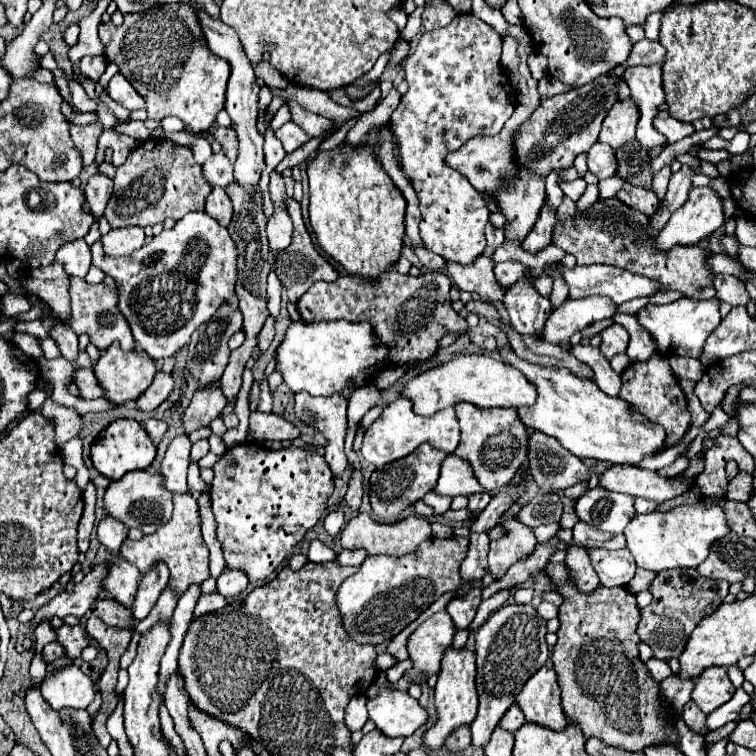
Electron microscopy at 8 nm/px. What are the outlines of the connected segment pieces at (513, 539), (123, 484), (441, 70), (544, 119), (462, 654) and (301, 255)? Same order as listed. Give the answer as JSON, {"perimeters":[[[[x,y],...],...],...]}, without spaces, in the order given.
{"perimeters":[[[[503,514],[501,526],[507,532],[499,540],[493,540],[489,550],[489,574],[495,580],[501,580],[515,562],[527,558],[537,546],[533,530],[525,526],[517,514]]],[[[137,470],[137,472],[127,472],[123,478],[113,480],[109,488],[105,490],[103,498],[103,508],[107,516],[113,516],[115,520],[123,522],[127,528],[139,528],[143,534],[155,534],[159,526],[171,518],[171,492],[163,488],[159,474],[149,472],[149,470]]],[[[457,14],[445,28],[425,32],[415,52],[405,60],[405,74],[409,90],[401,96],[399,106],[391,114],[389,130],[395,134],[401,170],[409,178],[419,196],[421,208],[421,238],[425,248],[459,264],[473,262],[485,250],[485,226],[489,222],[489,208],[485,198],[463,178],[457,170],[445,166],[445,156],[459,150],[467,140],[475,136],[495,136],[503,124],[511,118],[517,106],[517,92],[513,90],[503,66],[501,66],[503,38],[487,22],[473,14]]],[[[605,72],[599,78],[595,78],[591,84],[585,84],[565,94],[557,94],[553,98],[541,100],[541,106],[531,116],[531,122],[523,126],[523,130],[515,136],[515,148],[517,148],[519,162],[529,166],[531,172],[537,172],[543,176],[549,174],[551,170],[571,168],[577,154],[587,152],[599,140],[601,122],[605,120],[613,104],[619,102],[617,86],[621,82],[623,78]]],[[[447,648],[441,660],[441,674],[435,686],[435,710],[437,720],[433,728],[425,730],[423,734],[423,748],[425,750],[439,750],[445,740],[461,726],[471,726],[477,716],[477,692],[475,692],[475,654],[469,650],[453,650]]],[[[285,198],[285,208],[293,220],[293,240],[291,244],[277,254],[277,260],[275,260],[275,272],[281,280],[281,284],[287,288],[287,296],[289,300],[295,304],[315,282],[319,280],[325,280],[325,282],[333,282],[337,278],[337,272],[335,268],[315,250],[313,242],[311,242],[311,236],[307,234],[305,230],[305,224],[303,224],[303,218],[301,218],[301,206],[295,198]]]]}

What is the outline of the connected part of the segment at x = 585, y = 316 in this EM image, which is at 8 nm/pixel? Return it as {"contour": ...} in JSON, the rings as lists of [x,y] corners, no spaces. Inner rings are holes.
{"contour":[[[579,298],[579,300],[567,300],[563,306],[559,306],[549,320],[545,322],[545,328],[539,332],[539,338],[555,344],[563,350],[571,350],[571,336],[587,328],[589,324],[611,318],[615,314],[617,306],[609,298]]]}

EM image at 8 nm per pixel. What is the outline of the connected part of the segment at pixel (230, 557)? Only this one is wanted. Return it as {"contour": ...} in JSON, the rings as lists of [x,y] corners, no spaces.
{"contour":[[[243,442],[229,448],[213,466],[215,478],[211,482],[211,506],[217,520],[217,540],[223,548],[223,558],[229,568],[243,570],[253,584],[265,582],[275,568],[293,554],[305,532],[317,524],[327,510],[329,494],[335,488],[335,478],[325,458],[317,452],[307,452],[297,446],[269,450],[257,442]]]}

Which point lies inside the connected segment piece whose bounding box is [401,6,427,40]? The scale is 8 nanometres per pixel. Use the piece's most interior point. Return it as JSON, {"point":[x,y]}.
{"point":[414,24]}

